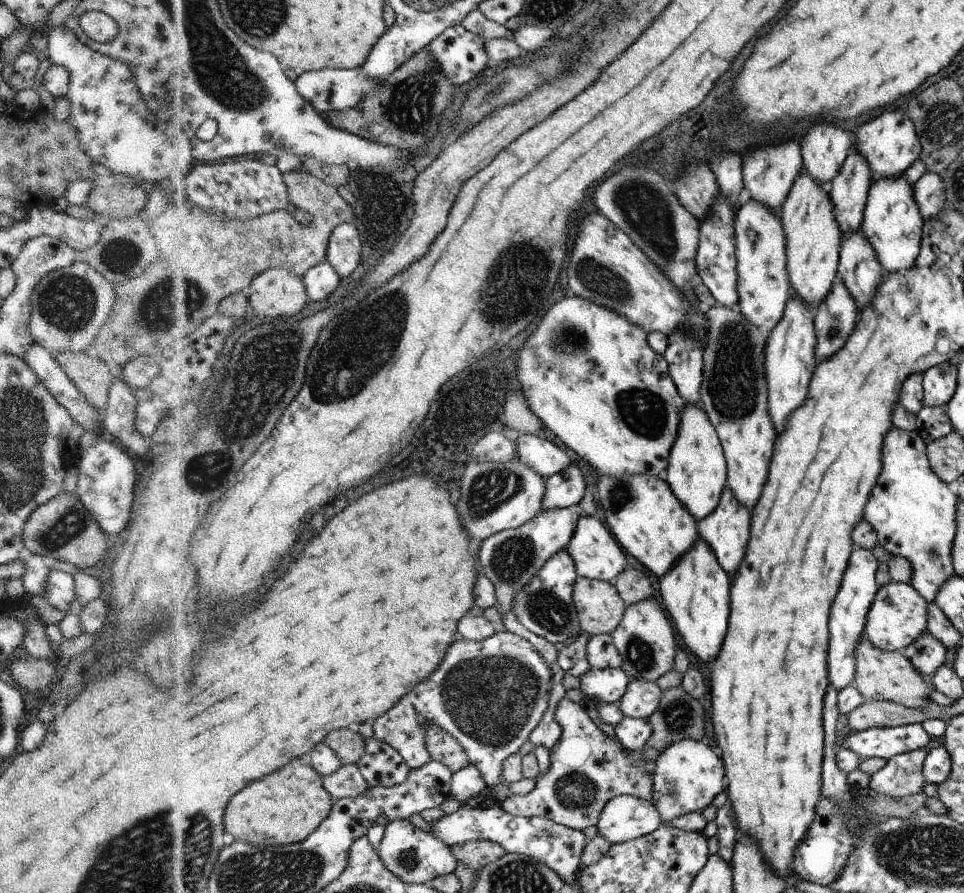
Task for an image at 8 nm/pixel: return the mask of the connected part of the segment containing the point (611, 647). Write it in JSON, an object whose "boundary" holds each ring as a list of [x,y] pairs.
{"boundary":[[[592,635],[587,644],[587,659],[592,669],[621,668],[624,659],[613,642],[613,635]]]}

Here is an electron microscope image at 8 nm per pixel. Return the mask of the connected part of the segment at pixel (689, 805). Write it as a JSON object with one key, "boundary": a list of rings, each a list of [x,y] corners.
{"boundary":[[[686,739],[670,744],[657,758],[651,774],[651,800],[663,824],[682,815],[704,810],[724,790],[724,764],[702,740]]]}

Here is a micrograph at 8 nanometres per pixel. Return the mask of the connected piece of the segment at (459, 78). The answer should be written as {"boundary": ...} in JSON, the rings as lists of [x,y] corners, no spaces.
{"boundary":[[[456,25],[429,42],[425,49],[449,81],[456,88],[462,88],[486,68],[489,54],[485,42],[484,38],[464,26]]]}

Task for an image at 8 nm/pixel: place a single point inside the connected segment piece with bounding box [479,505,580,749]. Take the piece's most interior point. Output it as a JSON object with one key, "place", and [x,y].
{"place":[509,559]}

